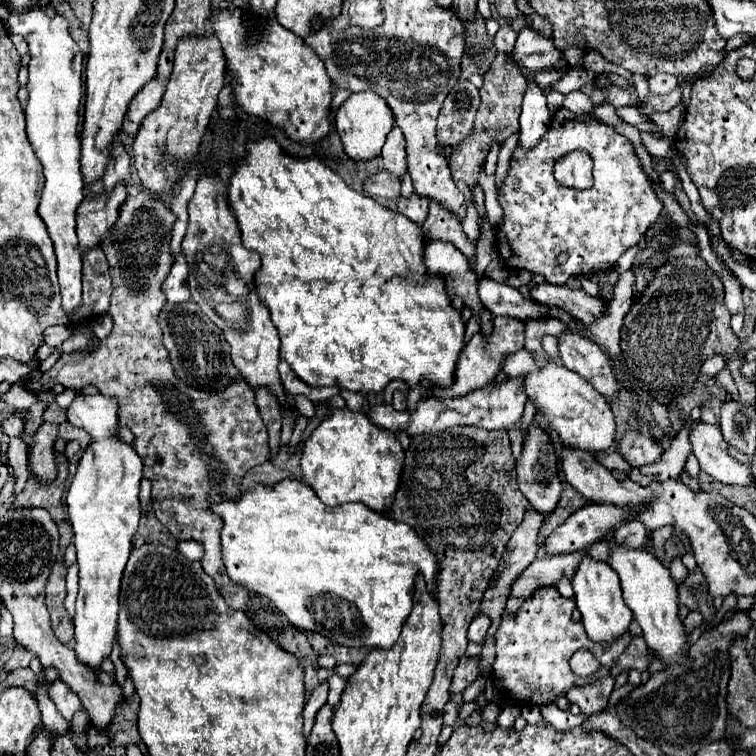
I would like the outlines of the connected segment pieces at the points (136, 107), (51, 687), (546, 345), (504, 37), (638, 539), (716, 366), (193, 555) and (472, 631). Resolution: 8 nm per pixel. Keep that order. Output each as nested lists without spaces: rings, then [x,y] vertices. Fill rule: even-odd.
[[[150,80],[132,100],[128,108],[128,120],[134,124],[142,124],[142,120],[160,104],[162,94],[166,90],[166,82]]]
[[[54,680],[50,684],[46,684],[46,690],[48,690],[48,696],[50,700],[56,704],[56,708],[60,710],[60,714],[72,722],[74,714],[84,710],[84,706],[80,704],[80,698],[76,696],[76,692],[72,692],[62,680]]]
[[[546,335],[543,337],[542,346],[550,359],[559,359],[560,352],[558,348],[558,340],[555,336]]]
[[[504,24],[504,26],[500,26],[500,30],[498,30],[496,38],[494,38],[494,46],[496,46],[498,52],[512,52],[514,40],[516,40],[514,30],[508,24]]]
[[[630,520],[630,522],[624,522],[618,526],[616,530],[616,540],[620,540],[622,544],[628,544],[630,548],[640,548],[644,546],[648,538],[648,530],[644,528],[642,522],[638,520]]]
[[[712,356],[712,358],[708,358],[708,360],[704,362],[704,368],[700,368],[700,374],[716,376],[716,374],[722,372],[726,366],[728,366],[726,356]]]
[[[180,540],[178,552],[184,554],[192,562],[200,562],[202,556],[204,556],[204,546],[200,542],[194,542],[194,540]]]
[[[478,614],[478,616],[472,620],[470,628],[468,628],[468,634],[466,634],[466,636],[468,636],[468,642],[482,644],[482,642],[484,642],[484,636],[486,636],[488,626],[490,626],[490,618],[488,618],[488,616],[484,616],[484,614]]]

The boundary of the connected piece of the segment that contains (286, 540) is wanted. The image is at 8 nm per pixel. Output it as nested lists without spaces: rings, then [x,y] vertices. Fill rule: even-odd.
[[[284,478],[276,484],[262,484],[256,482],[250,490],[246,490],[236,502],[220,502],[220,504],[212,504],[212,512],[216,516],[222,518],[224,528],[222,528],[222,558],[224,558],[224,566],[228,570],[228,576],[234,584],[240,584],[252,592],[258,592],[266,598],[270,598],[274,602],[274,606],[300,630],[310,630],[310,632],[320,632],[328,638],[332,638],[338,644],[350,646],[350,648],[390,648],[396,638],[400,636],[400,628],[404,624],[404,620],[408,618],[410,610],[412,610],[412,586],[414,586],[414,578],[418,576],[418,572],[424,574],[428,586],[432,588],[434,580],[436,580],[436,572],[438,572],[438,564],[434,554],[426,548],[426,542],[414,532],[412,526],[408,524],[398,524],[382,514],[378,514],[376,510],[370,510],[368,506],[360,504],[360,502],[348,502],[348,504],[340,504],[336,508],[328,508],[326,504],[320,502],[320,498],[312,492],[310,486],[302,484],[300,480],[290,480]]]

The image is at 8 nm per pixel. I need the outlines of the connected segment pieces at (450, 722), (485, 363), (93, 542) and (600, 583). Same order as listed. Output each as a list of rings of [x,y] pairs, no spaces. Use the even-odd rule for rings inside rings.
[[[450,700],[450,702],[444,706],[444,724],[446,724],[446,726],[454,726],[454,724],[458,722],[458,712],[460,712],[460,706]]]
[[[496,316],[494,318],[494,332],[488,342],[482,340],[480,334],[474,334],[468,346],[460,352],[456,372],[454,372],[454,384],[450,388],[434,388],[430,392],[432,398],[444,400],[444,398],[458,398],[464,396],[472,390],[478,390],[480,386],[486,386],[498,372],[500,372],[500,360],[504,354],[512,354],[518,348],[524,348],[524,324],[516,318],[506,318],[506,316]]]
[[[78,392],[70,408],[66,410],[68,422],[76,428],[82,428],[90,434],[92,442],[82,452],[78,462],[78,470],[74,474],[72,486],[66,496],[68,518],[74,528],[74,546],[78,554],[78,568],[80,568],[80,592],[76,598],[76,618],[74,618],[74,652],[80,664],[92,668],[94,672],[102,672],[102,662],[110,656],[114,638],[116,638],[116,618],[118,618],[118,592],[120,592],[120,578],[124,566],[128,562],[132,550],[132,536],[138,530],[140,520],[140,480],[142,480],[142,460],[136,450],[122,442],[118,436],[120,420],[118,420],[118,400],[116,396],[104,394],[82,394]]]
[[[584,554],[572,576],[572,586],[574,586],[576,608],[582,612],[582,624],[586,628],[590,640],[612,642],[614,638],[618,638],[622,632],[628,630],[630,620],[632,620],[632,610],[624,604],[620,580],[606,562],[594,560],[592,556]]]

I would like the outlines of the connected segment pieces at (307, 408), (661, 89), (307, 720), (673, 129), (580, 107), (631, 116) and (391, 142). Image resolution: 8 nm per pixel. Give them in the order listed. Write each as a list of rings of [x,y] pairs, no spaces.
[[[302,394],[294,396],[294,406],[296,406],[296,412],[306,414],[308,418],[312,418],[312,416],[314,416],[314,404],[312,404],[306,396],[302,396]]]
[[[652,76],[648,78],[652,94],[668,94],[678,86],[676,76]]]
[[[322,682],[322,684],[310,694],[310,698],[308,698],[306,706],[304,706],[302,716],[304,716],[304,736],[306,736],[306,738],[310,736],[310,730],[312,730],[316,712],[326,704],[326,696],[328,696],[328,684]]]
[[[679,103],[668,112],[652,112],[650,120],[660,128],[664,136],[673,139],[684,121],[686,110],[684,107],[682,103]]]
[[[576,90],[576,92],[570,92],[564,98],[564,108],[574,112],[574,114],[592,114],[594,104],[592,104],[592,100],[582,90]]]
[[[620,106],[620,108],[616,108],[616,112],[618,112],[618,116],[620,116],[624,122],[636,126],[640,132],[652,132],[652,130],[654,130],[654,132],[660,134],[660,130],[658,130],[654,124],[646,122],[646,120],[638,114],[638,110],[636,110],[634,106]]]
[[[398,126],[392,128],[392,132],[386,138],[386,144],[382,148],[382,160],[388,172],[396,174],[398,178],[406,172],[406,148],[404,148],[404,134]]]

